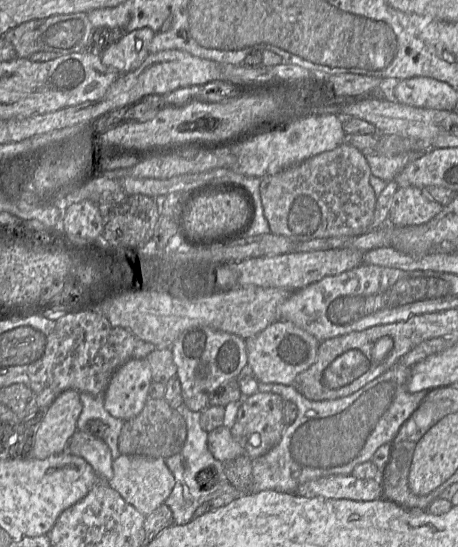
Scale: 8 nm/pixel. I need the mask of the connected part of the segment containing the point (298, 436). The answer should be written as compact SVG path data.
M397 363L393 368L366 384L355 393L323 401L311 401L304 397L294 386L258 381L258 391L278 394L284 401L296 405L295 420L285 426L280 442L266 454L252 460L253 485L252 493L264 490L293 494L303 483L332 475L349 475L353 469L366 461L370 461L376 450L384 444L392 444L403 423L419 407L430 390L416 393L408 391L407 383L411 375L411 367Z

